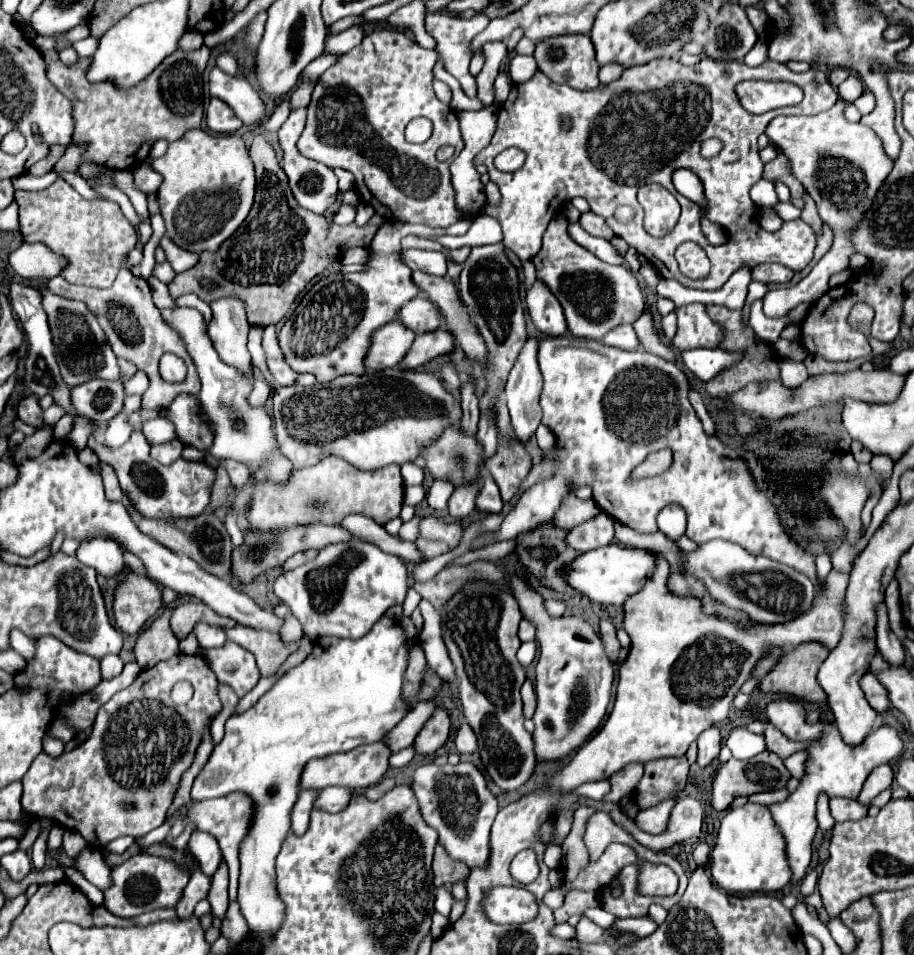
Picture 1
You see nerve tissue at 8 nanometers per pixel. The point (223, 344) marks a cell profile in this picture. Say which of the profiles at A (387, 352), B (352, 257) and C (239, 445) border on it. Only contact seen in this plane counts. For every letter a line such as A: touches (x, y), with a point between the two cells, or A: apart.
A: apart
B: apart
C: touches (222, 359)

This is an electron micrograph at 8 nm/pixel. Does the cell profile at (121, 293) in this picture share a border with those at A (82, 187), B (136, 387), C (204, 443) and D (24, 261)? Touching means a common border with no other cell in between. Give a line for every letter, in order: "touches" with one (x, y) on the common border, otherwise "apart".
A: apart
B: touches (148, 379)
C: touches (178, 395)
D: touches (52, 277)

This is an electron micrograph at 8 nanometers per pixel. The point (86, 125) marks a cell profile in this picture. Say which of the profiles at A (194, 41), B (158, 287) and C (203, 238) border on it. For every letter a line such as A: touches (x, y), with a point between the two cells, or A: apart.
A: touches (191, 49)
B: apart
C: touches (185, 134)

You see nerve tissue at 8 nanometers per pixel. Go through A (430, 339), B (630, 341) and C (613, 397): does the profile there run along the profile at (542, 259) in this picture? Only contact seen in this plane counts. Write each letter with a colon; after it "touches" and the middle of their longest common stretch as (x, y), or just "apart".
A: apart
B: touches (615, 327)
C: touches (584, 338)

